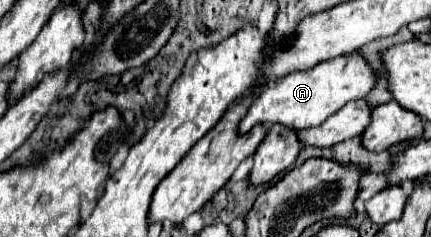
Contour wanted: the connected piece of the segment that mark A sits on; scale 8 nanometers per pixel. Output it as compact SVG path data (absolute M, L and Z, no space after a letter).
M360 53L340 55L334 59L322 61L320 65L306 71L292 71L284 75L280 81L260 91L260 95L248 109L238 129L240 133L246 133L256 123L282 123L298 131L320 125L322 121L326 121L326 117L330 117L330 113L338 111L344 103L366 97L376 85L376 81L378 81L376 71Z

